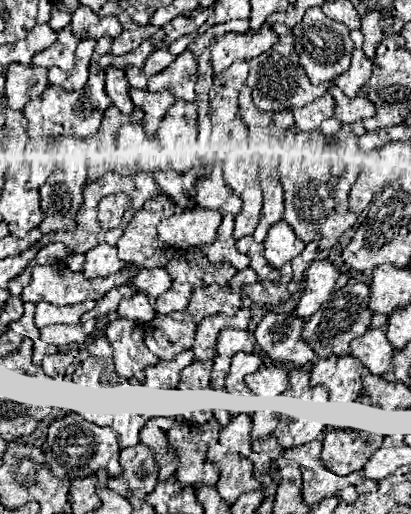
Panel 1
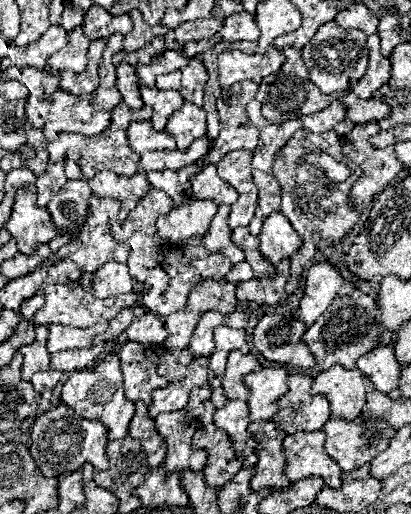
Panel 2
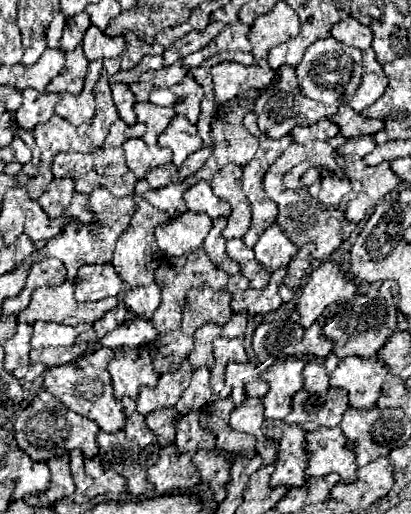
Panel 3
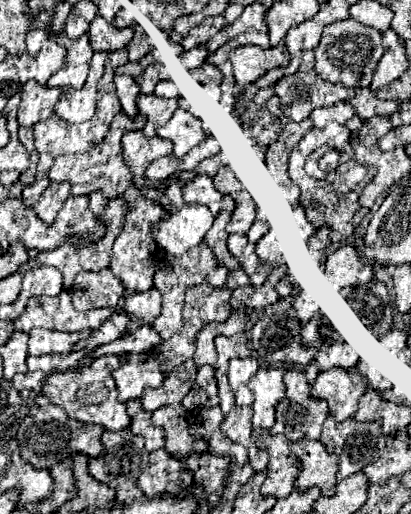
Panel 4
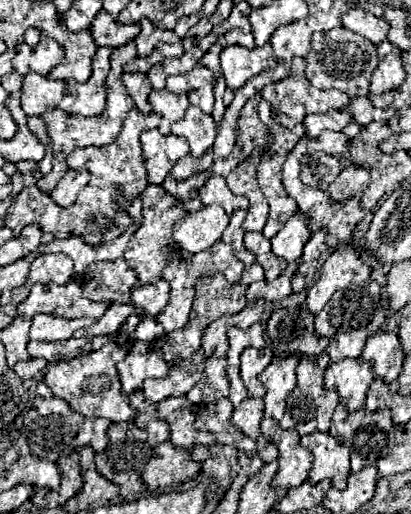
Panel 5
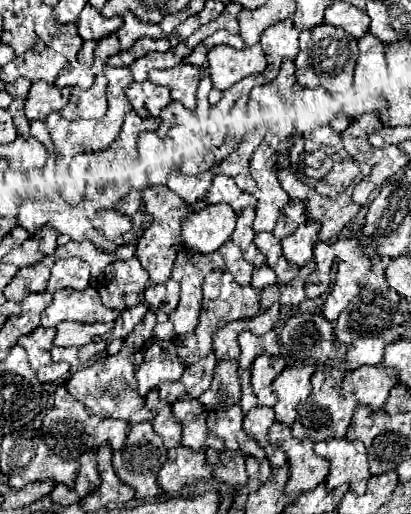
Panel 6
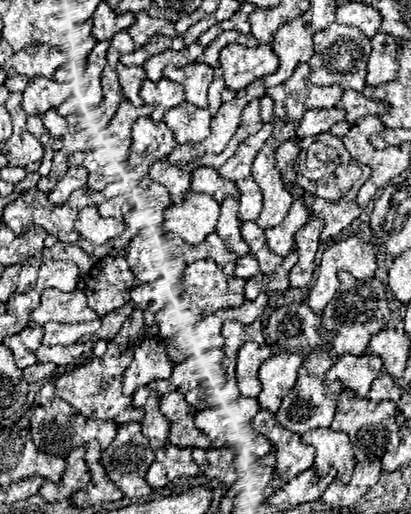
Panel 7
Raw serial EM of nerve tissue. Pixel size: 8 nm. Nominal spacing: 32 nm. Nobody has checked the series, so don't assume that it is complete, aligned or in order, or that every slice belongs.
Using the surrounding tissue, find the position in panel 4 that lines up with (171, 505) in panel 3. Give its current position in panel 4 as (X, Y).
(160, 511)

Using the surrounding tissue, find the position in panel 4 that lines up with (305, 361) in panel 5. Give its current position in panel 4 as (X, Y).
(294, 368)

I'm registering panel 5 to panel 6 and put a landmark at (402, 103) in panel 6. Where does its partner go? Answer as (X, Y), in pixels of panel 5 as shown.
(410, 111)

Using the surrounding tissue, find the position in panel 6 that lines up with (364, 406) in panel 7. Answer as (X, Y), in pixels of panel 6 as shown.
(380, 414)

